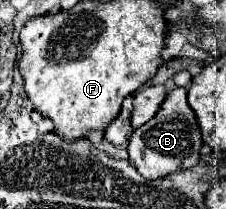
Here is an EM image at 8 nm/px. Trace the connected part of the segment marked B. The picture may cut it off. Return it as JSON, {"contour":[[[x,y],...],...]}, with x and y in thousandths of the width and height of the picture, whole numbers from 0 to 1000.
{"contour":[[[779,416],[752,435],[681,569],[611,608],[575,675],[566,675],[566,742],[602,818],[646,847],[646,856],[717,856],[752,828],[805,818],[805,809],[850,809],[885,770],[885,703],[894,703],[894,656],[885,617],[867,589],[867,550],[841,522],[823,483],[823,426]]]}

